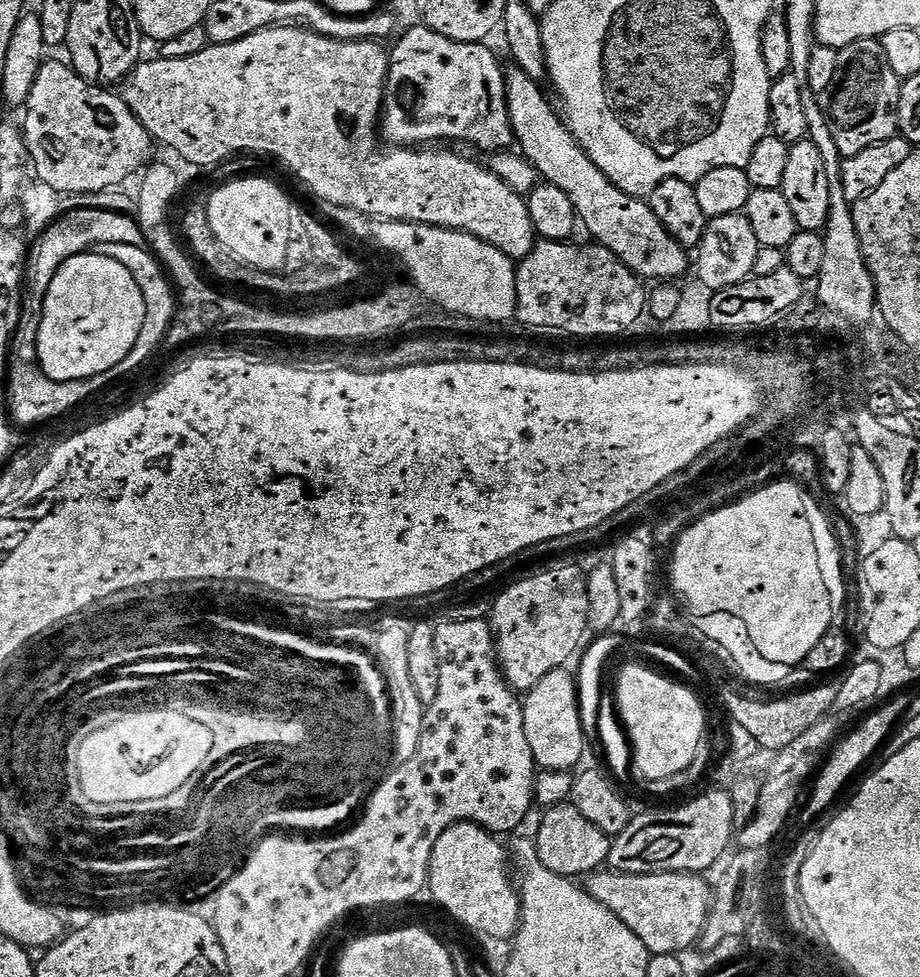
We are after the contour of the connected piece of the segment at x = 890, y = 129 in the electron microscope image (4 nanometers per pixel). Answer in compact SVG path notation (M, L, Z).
M879 39L859 40L839 49L838 74L834 74L826 113L841 157L862 154L862 150L898 135L896 111L901 83L900 76L890 70L890 62L886 62L886 50L882 50Z

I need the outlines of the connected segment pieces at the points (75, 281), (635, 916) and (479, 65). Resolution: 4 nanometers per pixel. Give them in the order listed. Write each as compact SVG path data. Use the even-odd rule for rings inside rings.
M96 250L81 252L79 256L71 256L59 270L54 274L54 278L50 282L50 290L44 299L44 307L38 317L40 329L38 330L38 358L40 359L40 369L45 372L48 377L58 382L70 382L71 380L89 380L95 376L103 376L119 369L120 363L126 358L126 354L130 354L130 350L134 350L134 342L138 342L138 334L144 325L146 318L146 305L143 301L142 290L138 288L133 275L130 274L121 262L116 262L114 258L100 256Z
M597 870L588 873L586 890L594 902L602 902L610 914L614 914L638 938L642 938L642 946L652 956L675 956L684 954L688 947L695 945L703 934L707 924L708 912L711 910L713 899L713 885L704 881L703 875L694 872L651 872L650 874L626 874L611 870Z
M423 24L402 32L394 43L389 53L384 107L381 109L380 138L383 143L386 141L391 147L417 147L437 143L440 139L462 140L487 154L513 147L515 129L505 96L506 70L487 43L460 43Z

